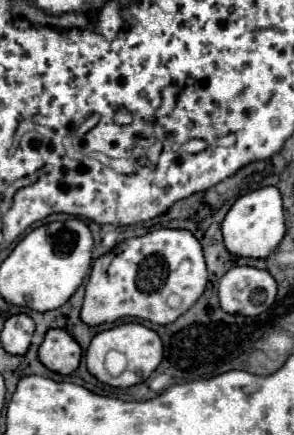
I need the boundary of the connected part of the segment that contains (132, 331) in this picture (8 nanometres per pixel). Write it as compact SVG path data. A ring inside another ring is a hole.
M124 323L124 325L118 325L118 327L112 327L112 329L106 329L106 331L100 331L92 337L92 343L86 351L86 365L88 365L88 371L102 383L108 383L112 387L132 387L144 379L150 377L150 373L160 365L160 361L164 358L164 348L160 337L156 331L140 325L140 323ZM110 349L116 349L120 353L126 353L126 359L128 359L128 369L118 375L118 377L112 377L106 369L104 369L104 355L110 351Z

